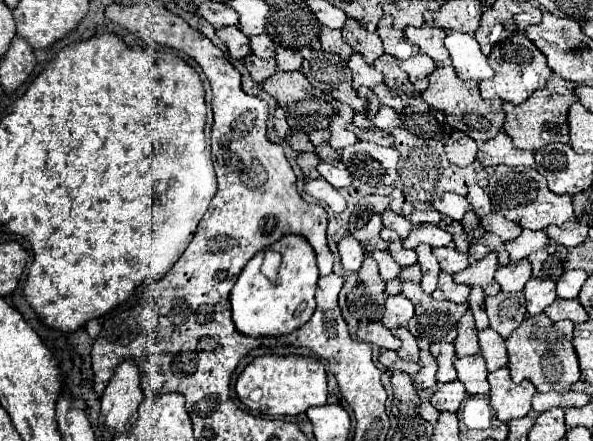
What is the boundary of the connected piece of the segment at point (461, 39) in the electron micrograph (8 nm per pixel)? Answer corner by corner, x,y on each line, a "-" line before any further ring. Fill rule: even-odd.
448,31
444,37
444,47
448,49
452,67
456,69
456,75
460,79
484,81
494,77
488,59
482,55
478,41
472,35
460,31

